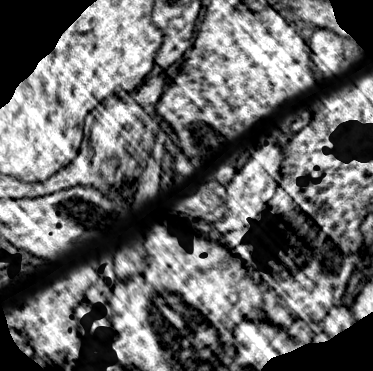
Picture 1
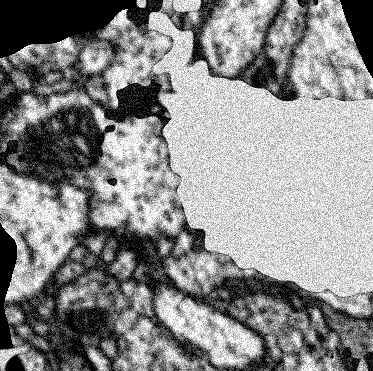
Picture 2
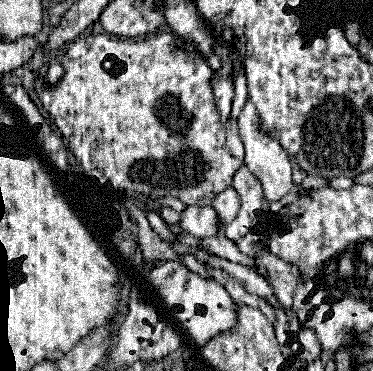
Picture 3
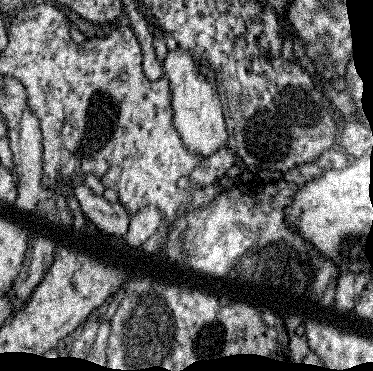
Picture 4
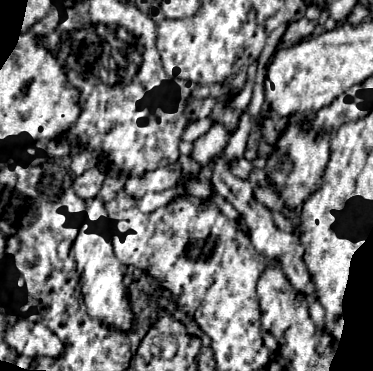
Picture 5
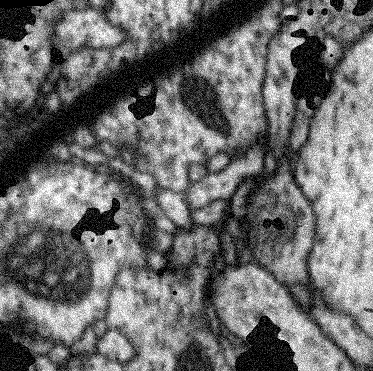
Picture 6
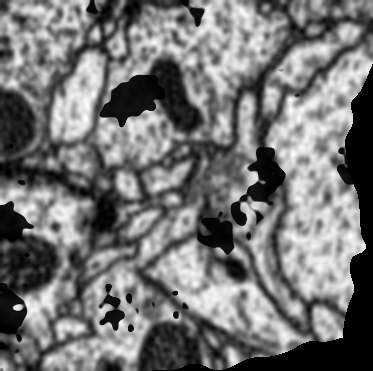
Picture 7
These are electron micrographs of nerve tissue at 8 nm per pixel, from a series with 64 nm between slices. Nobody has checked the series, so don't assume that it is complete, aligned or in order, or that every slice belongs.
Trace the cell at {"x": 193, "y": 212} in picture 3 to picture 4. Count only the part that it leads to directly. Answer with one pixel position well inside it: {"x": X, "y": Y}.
{"x": 114, "y": 219}

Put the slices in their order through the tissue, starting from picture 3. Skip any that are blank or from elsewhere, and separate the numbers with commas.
3, 1, 7, 4, 6, 5, 2

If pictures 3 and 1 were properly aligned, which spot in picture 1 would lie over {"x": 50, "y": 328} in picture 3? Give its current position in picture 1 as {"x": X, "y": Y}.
{"x": 0, "y": 145}

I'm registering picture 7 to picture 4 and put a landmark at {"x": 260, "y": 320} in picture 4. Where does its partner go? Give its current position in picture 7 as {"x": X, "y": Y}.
{"x": 58, "y": 362}

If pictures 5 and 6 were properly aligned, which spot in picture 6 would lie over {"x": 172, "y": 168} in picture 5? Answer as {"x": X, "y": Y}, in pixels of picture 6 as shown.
{"x": 152, "y": 176}

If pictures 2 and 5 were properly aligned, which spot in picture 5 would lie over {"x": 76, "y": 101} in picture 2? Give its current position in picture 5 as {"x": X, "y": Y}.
{"x": 147, "y": 28}

